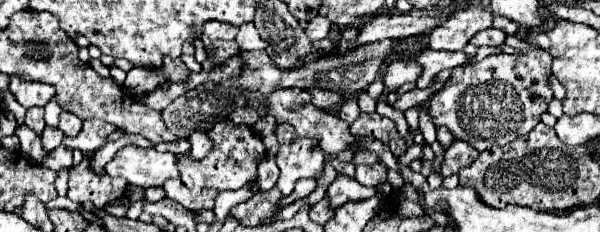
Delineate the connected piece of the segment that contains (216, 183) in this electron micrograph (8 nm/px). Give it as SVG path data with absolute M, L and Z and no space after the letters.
M224 120L224 122L214 124L214 128L210 132L206 132L206 136L214 142L212 150L202 160L194 160L194 158L190 158L190 154L180 154L178 156L180 178L164 182L166 196L170 200L182 204L190 212L212 210L214 198L222 190L238 190L246 184L256 182L256 178L258 178L256 168L266 156L264 142L260 136L256 136L252 126L246 126L246 124L238 126L230 120Z

